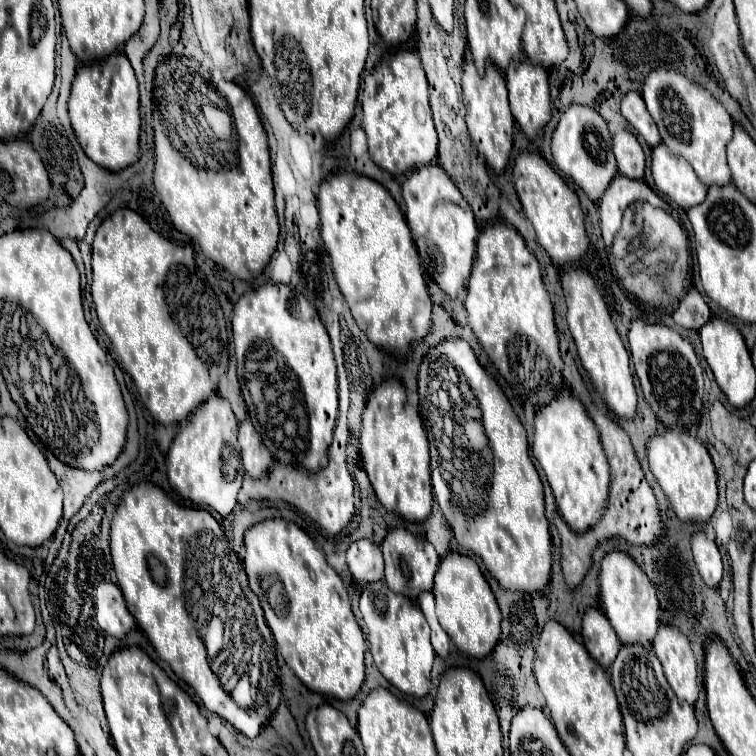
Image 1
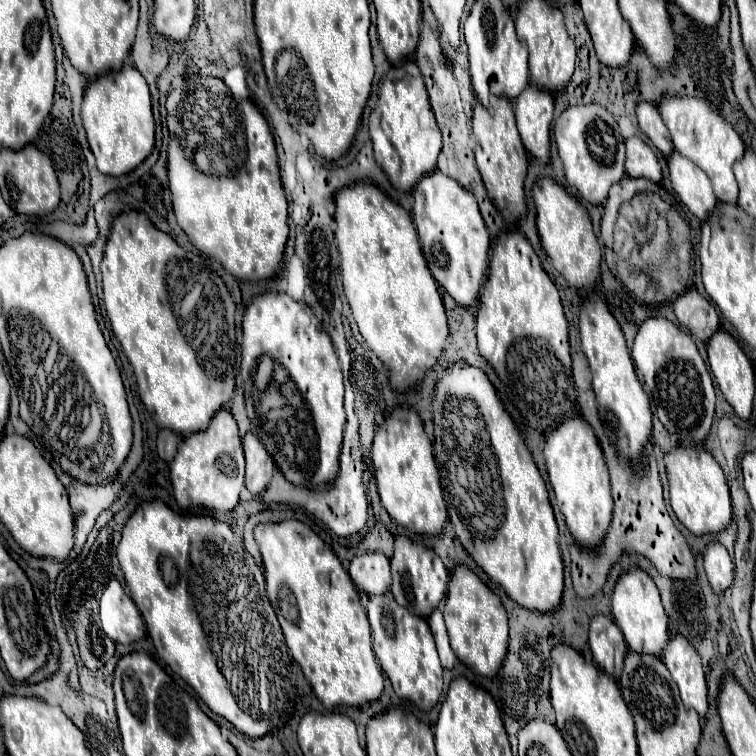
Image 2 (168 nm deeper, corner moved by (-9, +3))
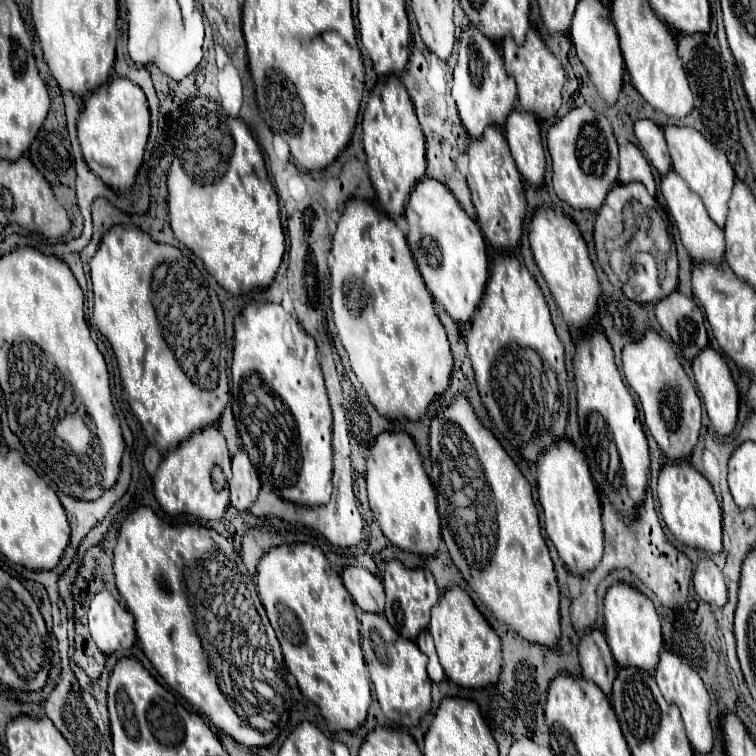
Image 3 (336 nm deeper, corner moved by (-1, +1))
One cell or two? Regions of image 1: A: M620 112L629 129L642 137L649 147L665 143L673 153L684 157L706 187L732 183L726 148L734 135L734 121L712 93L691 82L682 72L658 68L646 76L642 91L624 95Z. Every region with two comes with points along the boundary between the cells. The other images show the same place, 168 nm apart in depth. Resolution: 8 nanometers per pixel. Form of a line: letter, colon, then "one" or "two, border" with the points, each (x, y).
A: two, border (640, 92), (639, 94), (662, 141)

